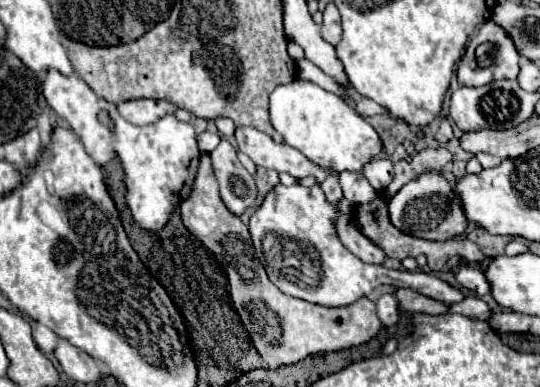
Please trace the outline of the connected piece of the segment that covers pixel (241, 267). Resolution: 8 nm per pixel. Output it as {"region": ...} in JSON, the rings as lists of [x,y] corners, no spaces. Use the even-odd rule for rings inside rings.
{"region":[[[209,154],[201,156],[193,192],[185,202],[181,202],[179,210],[185,228],[197,240],[201,240],[205,248],[209,248],[225,266],[235,310],[243,320],[253,340],[253,346],[257,348],[257,352],[261,354],[261,358],[267,362],[271,370],[277,370],[279,366],[285,364],[301,362],[311,354],[329,354],[343,348],[365,344],[371,338],[375,338],[377,332],[381,330],[381,322],[375,314],[375,302],[367,298],[361,298],[351,306],[325,308],[287,296],[269,282],[263,264],[259,262],[259,258],[255,258],[255,250],[247,226],[241,222],[239,216],[227,210],[227,206],[219,196],[219,186],[215,182]],[[275,316],[279,318],[281,336],[275,336]]]}

